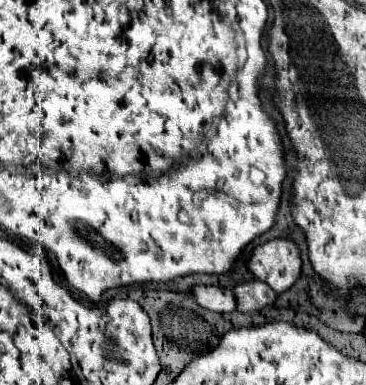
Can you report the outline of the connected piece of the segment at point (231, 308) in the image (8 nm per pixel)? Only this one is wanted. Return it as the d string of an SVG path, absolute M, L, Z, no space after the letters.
M196 284L192 294L196 296L196 302L214 312L236 312L234 304L234 292L230 288L220 288L220 286L204 286Z

